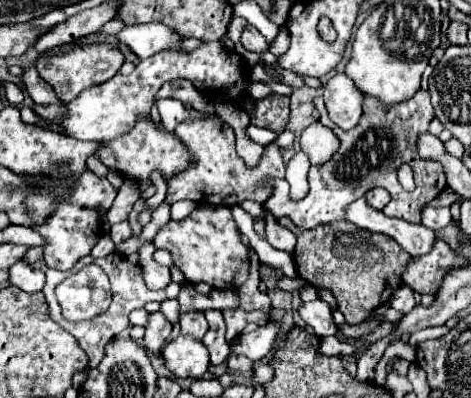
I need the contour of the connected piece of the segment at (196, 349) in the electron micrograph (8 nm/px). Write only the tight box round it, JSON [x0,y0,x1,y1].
[162,335,210,379]

